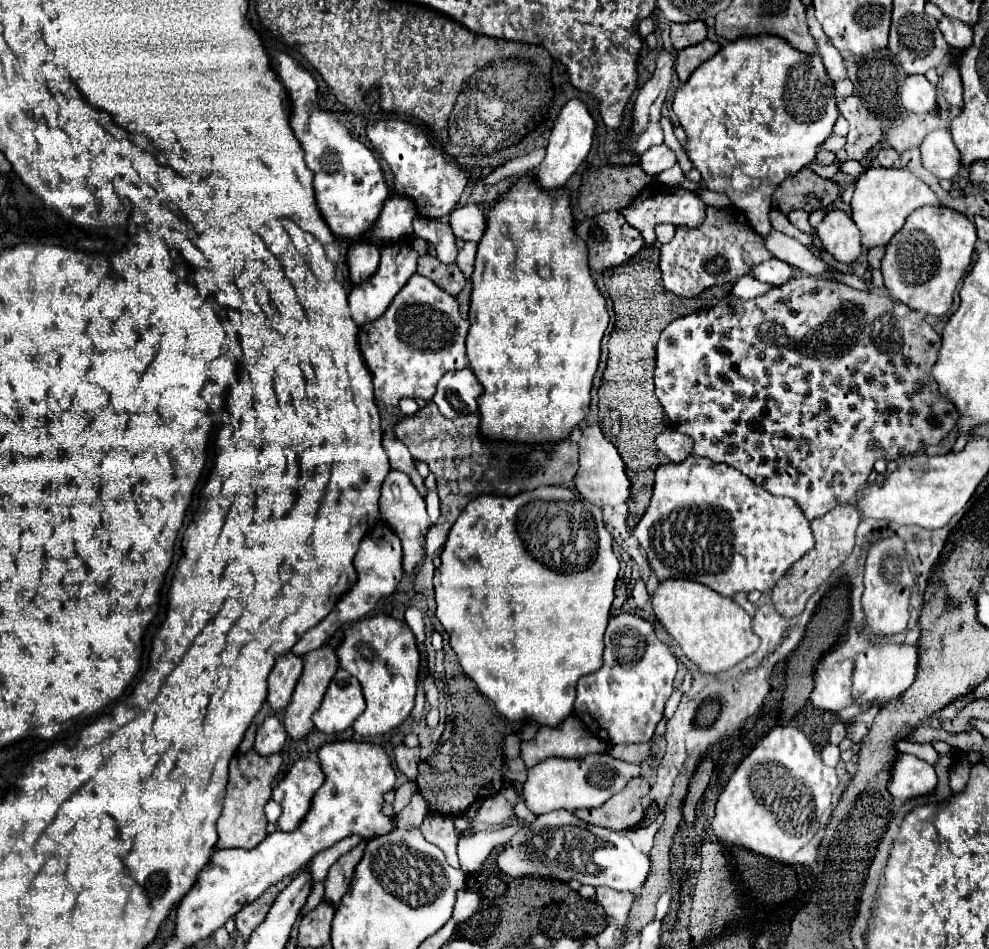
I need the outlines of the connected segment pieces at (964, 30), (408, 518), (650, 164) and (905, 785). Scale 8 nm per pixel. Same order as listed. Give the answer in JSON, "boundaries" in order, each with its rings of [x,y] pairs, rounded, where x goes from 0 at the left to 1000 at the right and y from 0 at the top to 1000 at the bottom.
{"boundaries":[[[[953,18],[949,22],[949,31],[951,31],[956,43],[964,52],[976,54],[976,50],[982,50],[982,45],[984,45],[984,31],[980,26],[976,26],[976,24],[970,24],[968,20]]],[[[395,494],[393,501],[387,507],[387,513],[385,513],[383,534],[385,534],[385,545],[393,551],[393,555],[405,568],[405,574],[407,574],[407,591],[410,591],[407,593],[407,604],[416,606],[420,602],[420,597],[430,589],[430,585],[428,585],[428,564],[436,555],[434,543],[430,538],[430,526],[424,522],[424,517],[420,515],[420,511],[416,509],[416,505],[414,505],[412,498],[405,498],[405,496]]],[[[670,151],[670,153],[659,154],[648,163],[648,176],[656,184],[666,184],[672,178],[678,178],[685,172],[683,161]]],[[[909,796],[899,825],[899,836],[909,842],[925,842],[945,834],[947,829],[947,815],[943,806],[923,798],[923,796]]]]}

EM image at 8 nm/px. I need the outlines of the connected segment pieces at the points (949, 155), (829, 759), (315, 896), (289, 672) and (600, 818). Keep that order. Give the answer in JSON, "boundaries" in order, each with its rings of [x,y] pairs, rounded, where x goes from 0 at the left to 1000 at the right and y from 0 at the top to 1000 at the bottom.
{"boundaries":[[[[943,138],[939,140],[931,155],[931,172],[939,178],[947,189],[964,189],[972,174],[970,174],[970,159],[960,142],[960,138]]],[[[837,783],[830,791],[832,802],[838,806],[838,808],[846,808],[846,804],[849,802],[849,789],[844,785]]],[[[319,930],[319,935],[314,937],[314,943],[312,943],[312,945],[310,945],[310,949],[308,949],[308,956],[304,958],[304,966],[306,966],[308,962],[312,962],[321,952],[325,952],[325,949],[327,949],[327,939],[329,939],[327,930]]],[[[294,686],[280,692],[278,703],[270,713],[270,720],[272,720],[270,739],[276,745],[276,749],[286,749],[290,745],[290,741],[294,739],[296,726],[304,713],[304,707],[306,707],[306,692],[294,690]]],[[[642,819],[626,838],[620,838],[620,842],[616,842],[608,852],[585,852],[581,855],[581,859],[594,867],[608,869],[620,876],[636,876],[650,865],[650,842],[654,838],[656,825],[650,819]]]]}

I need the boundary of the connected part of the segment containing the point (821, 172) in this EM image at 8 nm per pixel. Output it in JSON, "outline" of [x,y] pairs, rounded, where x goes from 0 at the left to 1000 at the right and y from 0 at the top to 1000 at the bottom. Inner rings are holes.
{"outline":[[[846,170],[846,174],[828,174],[828,172],[820,172],[818,176],[820,176],[828,187],[842,187],[842,184],[848,182],[848,170]]]}

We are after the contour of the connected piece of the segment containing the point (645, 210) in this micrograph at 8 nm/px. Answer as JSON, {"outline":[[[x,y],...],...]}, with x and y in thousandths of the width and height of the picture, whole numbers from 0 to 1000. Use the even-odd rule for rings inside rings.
{"outline":[[[658,193],[628,224],[634,231],[634,235],[650,248],[652,258],[662,258],[662,237],[678,235],[683,239],[687,239],[687,237],[707,239],[713,231],[713,214],[707,210],[705,203],[695,201],[691,197],[674,197],[668,193]]]}

